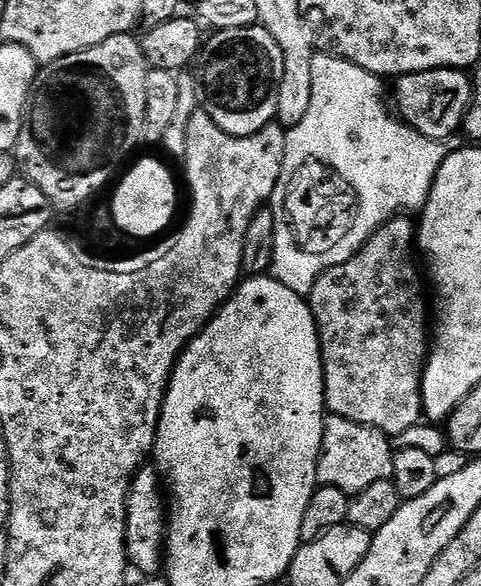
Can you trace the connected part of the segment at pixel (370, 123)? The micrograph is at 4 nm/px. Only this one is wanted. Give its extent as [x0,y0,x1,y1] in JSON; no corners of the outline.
[269,53,449,297]

